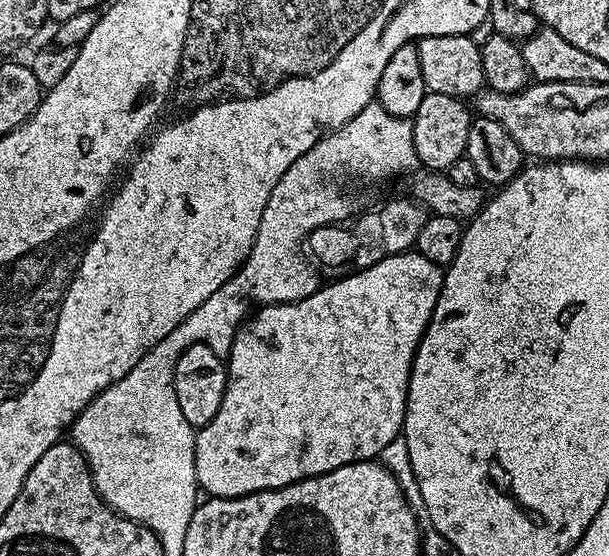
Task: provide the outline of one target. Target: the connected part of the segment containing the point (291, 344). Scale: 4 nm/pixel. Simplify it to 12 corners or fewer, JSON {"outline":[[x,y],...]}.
{"outline":[[442,267],[254,309],[196,431],[206,495],[376,459]]}

